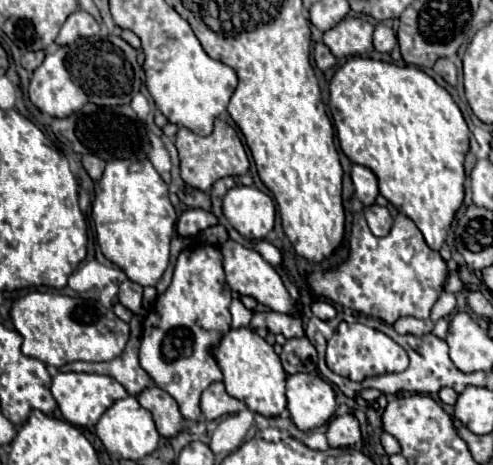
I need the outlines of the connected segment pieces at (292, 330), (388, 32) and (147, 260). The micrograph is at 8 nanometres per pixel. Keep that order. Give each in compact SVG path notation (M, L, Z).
M259 312L253 314L251 328L267 328L271 334L283 334L285 338L301 338L303 326L301 318L293 318L277 312Z
M377 24L375 26L375 36L373 36L373 44L375 44L375 50L377 52L391 52L393 46L397 44L397 38L395 38L395 32L385 26L385 24Z
M111 160L95 186L93 220L97 242L107 260L117 264L129 280L155 286L169 264L169 242L175 234L177 214L169 202L167 184L149 160Z

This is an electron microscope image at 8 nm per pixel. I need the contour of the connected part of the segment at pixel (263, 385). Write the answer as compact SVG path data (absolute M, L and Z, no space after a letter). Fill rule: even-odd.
M231 328L219 342L215 350L215 358L223 372L223 384L227 392L245 402L245 406L261 416L279 416L287 408L285 398L285 380L287 374L281 366L279 356L275 354L273 346L269 346L261 336L257 336L249 328Z

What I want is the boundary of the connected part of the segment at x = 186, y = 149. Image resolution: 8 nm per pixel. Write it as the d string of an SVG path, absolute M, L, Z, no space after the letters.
M215 120L215 128L209 136L197 136L187 128L179 128L175 146L179 150L179 160L181 160L181 178L185 184L209 192L211 186L225 176L243 176L249 170L249 158L245 154L245 148L237 136L237 132L225 122L225 120Z

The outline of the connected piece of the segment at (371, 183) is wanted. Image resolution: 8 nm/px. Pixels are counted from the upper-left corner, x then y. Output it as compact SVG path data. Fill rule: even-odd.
M353 164L351 178L353 178L353 186L355 186L357 198L363 202L363 206L371 206L375 202L377 194L379 194L375 174L369 168L365 168L365 166Z

